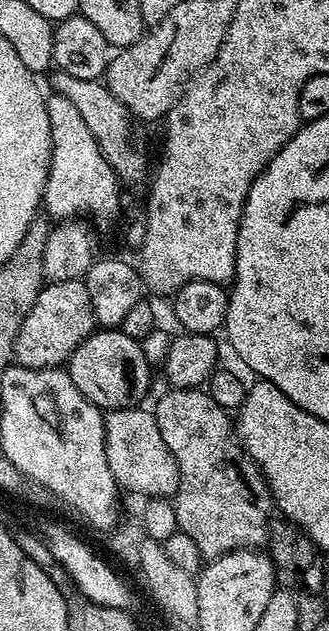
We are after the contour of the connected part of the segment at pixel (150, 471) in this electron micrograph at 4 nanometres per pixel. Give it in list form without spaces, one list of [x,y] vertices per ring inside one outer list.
[[[142,406],[112,408],[106,412],[105,425],[105,457],[109,461],[109,473],[113,473],[115,482],[124,492],[132,491],[135,495],[167,499],[173,497],[179,488],[179,466],[169,453],[169,445],[161,441],[161,429],[157,429],[157,421],[152,410],[141,409]]]

